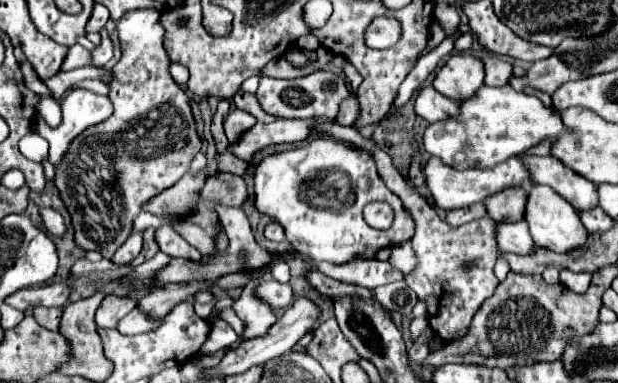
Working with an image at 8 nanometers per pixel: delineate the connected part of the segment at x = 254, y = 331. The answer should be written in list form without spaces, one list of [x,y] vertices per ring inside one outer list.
[[[253,282],[247,286],[247,290],[243,290],[241,298],[235,300],[233,304],[233,310],[235,314],[243,320],[245,328],[243,328],[243,334],[239,336],[239,340],[227,347],[226,350],[235,348],[245,342],[245,340],[251,340],[251,338],[257,338],[263,336],[269,328],[277,321],[273,310],[261,302],[257,302],[257,296],[253,296],[253,290],[257,288],[259,282]]]

